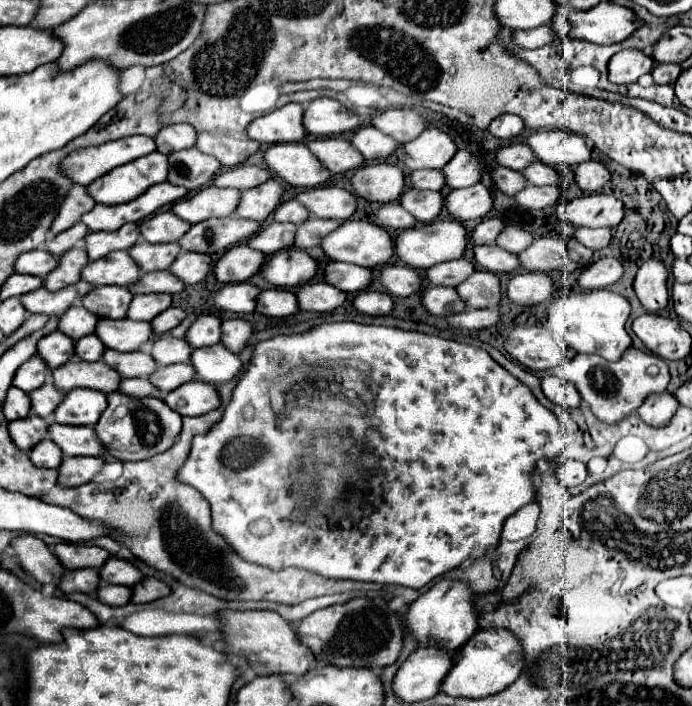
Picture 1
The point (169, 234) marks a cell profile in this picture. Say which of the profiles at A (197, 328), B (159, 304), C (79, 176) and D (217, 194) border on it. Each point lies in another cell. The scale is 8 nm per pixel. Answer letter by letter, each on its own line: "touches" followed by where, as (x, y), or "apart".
A: apart
B: apart
C: apart
D: touches (179, 216)

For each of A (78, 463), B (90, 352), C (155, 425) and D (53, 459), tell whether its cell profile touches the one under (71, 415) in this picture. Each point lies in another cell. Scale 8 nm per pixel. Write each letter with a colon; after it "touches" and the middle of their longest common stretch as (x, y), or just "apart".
A: apart
B: apart
C: touches (103, 411)
D: apart

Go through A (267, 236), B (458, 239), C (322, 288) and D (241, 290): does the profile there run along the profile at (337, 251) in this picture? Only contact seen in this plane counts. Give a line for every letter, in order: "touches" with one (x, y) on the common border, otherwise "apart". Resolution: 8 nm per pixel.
A: apart
B: touches (393, 248)
C: apart
D: apart

